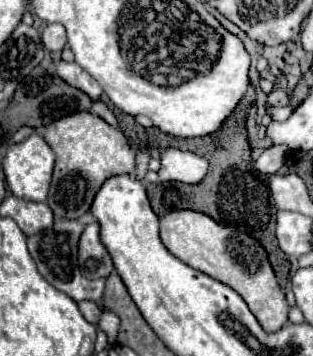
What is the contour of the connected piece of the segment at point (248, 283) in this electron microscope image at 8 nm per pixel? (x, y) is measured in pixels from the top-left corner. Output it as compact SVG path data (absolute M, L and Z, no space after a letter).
M177 211L167 213L161 219L161 241L177 259L187 263L189 267L237 291L265 331L279 331L287 323L289 305L285 301L285 293L275 279L265 249L251 235L233 227L217 225L217 221L205 217L205 213Z

